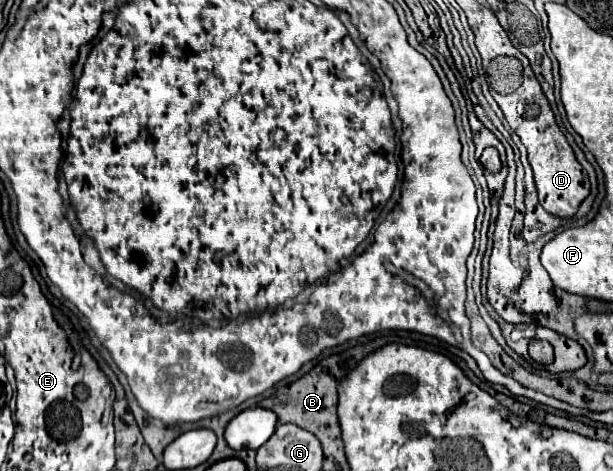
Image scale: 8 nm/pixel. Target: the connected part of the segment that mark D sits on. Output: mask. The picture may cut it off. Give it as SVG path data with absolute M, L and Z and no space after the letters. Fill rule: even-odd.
M537 87L537 99L527 99L531 97L531 93L523 97L519 91L513 91L509 95L501 95L493 91L493 97L499 103L507 123L519 135L521 143L529 151L529 163L533 167L537 195L543 209L555 217L575 215L581 201L589 195L589 177L587 177L587 171L581 167L581 163L575 159L575 153L569 147L559 125L555 123L555 115L541 87Z

